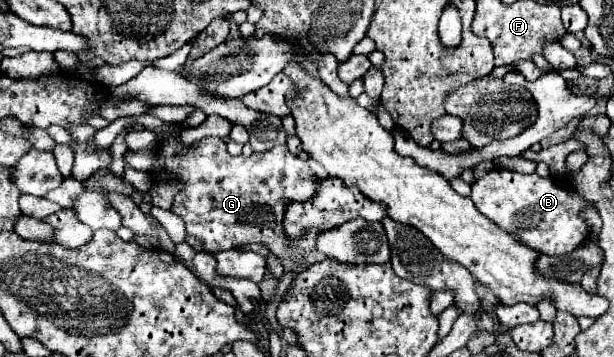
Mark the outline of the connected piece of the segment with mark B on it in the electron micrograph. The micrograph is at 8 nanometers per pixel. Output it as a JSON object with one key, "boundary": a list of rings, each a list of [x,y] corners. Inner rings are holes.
{"boundary":[[[493,168],[483,178],[475,180],[471,188],[471,200],[481,214],[537,252],[549,256],[571,254],[589,236],[589,228],[585,220],[581,220],[579,212],[591,204],[577,194],[571,196],[565,182],[557,176],[541,178],[537,174],[519,174],[505,168]]]}

